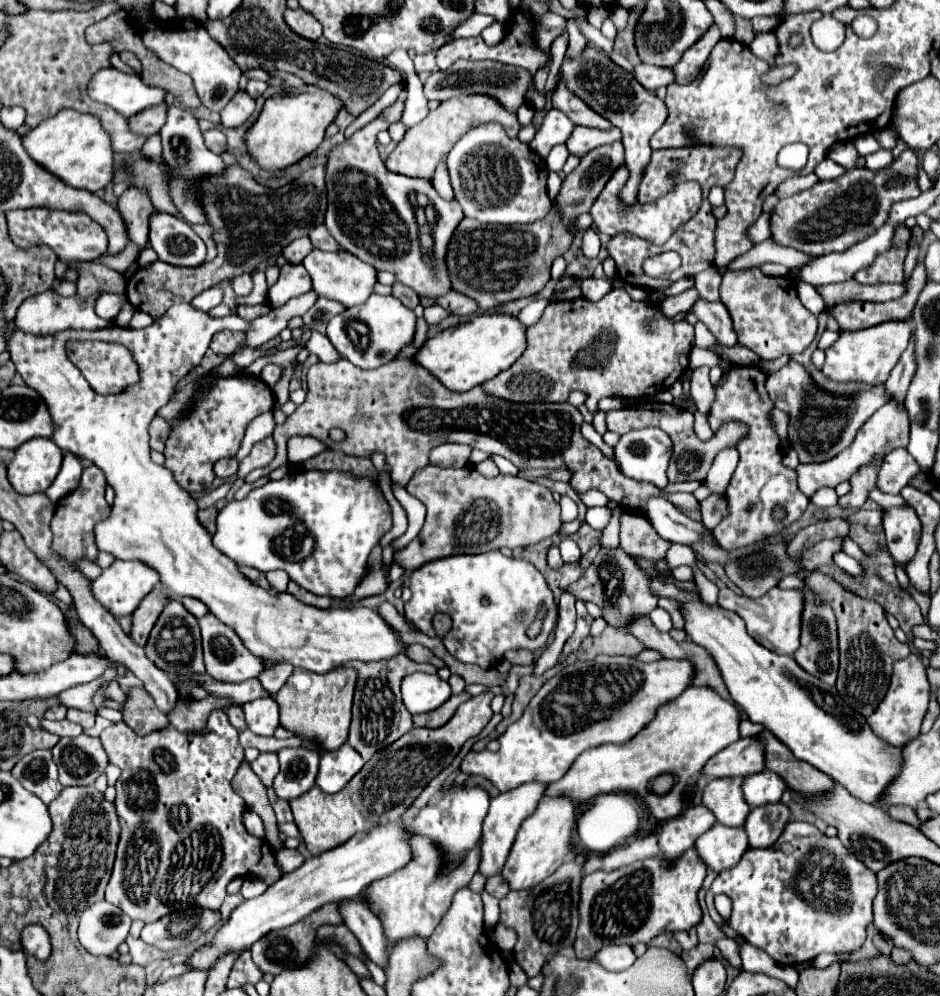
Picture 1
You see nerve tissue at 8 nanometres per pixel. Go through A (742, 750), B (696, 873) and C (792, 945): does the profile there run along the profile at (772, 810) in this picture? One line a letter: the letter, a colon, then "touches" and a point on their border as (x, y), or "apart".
A: apart
B: apart
C: touches (772, 843)

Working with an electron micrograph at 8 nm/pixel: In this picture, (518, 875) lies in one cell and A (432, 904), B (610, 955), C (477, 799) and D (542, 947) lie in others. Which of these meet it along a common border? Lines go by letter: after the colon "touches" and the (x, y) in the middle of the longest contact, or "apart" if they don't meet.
A: apart
B: apart
C: apart
D: touches (541, 880)

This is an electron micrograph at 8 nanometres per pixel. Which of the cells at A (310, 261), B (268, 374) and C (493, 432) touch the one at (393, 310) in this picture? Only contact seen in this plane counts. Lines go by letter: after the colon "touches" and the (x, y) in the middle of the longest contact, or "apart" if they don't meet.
A: touches (360, 303)
B: apart
C: touches (363, 368)

